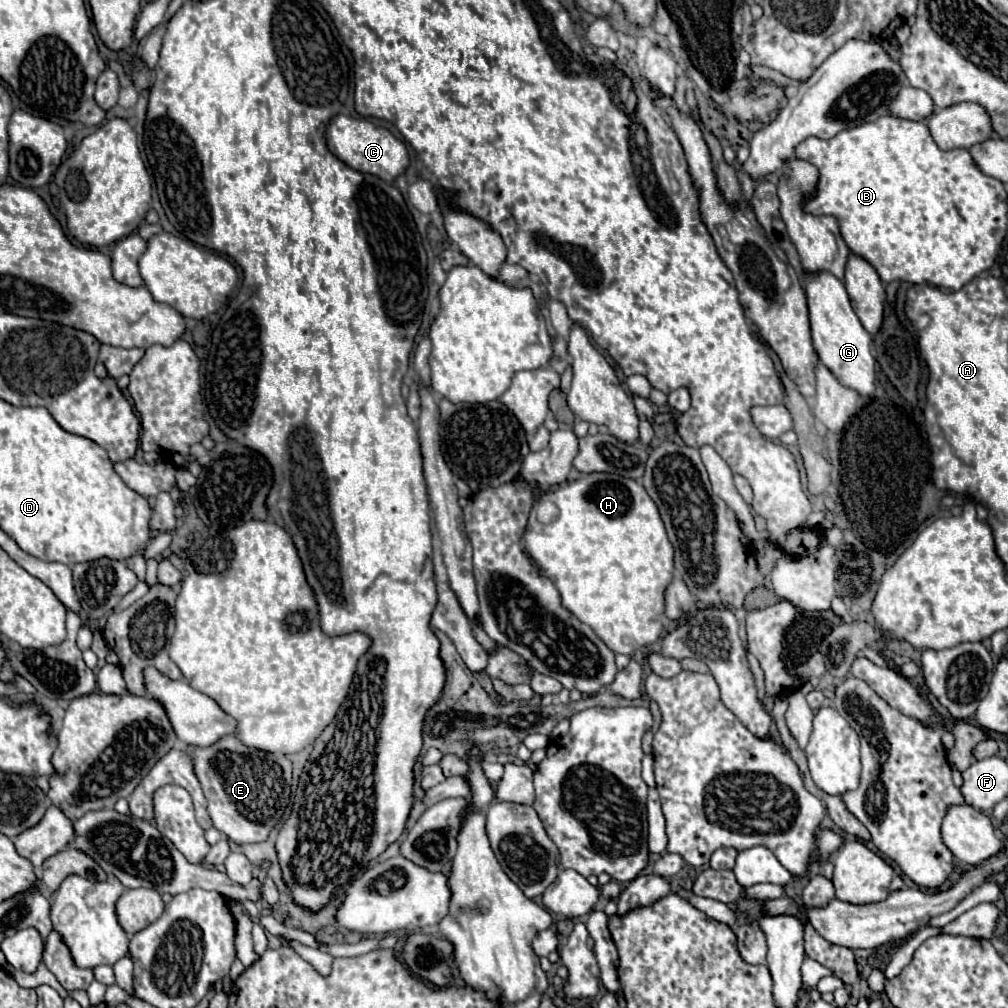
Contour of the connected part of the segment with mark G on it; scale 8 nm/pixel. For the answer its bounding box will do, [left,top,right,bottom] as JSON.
[804,273,876,397]

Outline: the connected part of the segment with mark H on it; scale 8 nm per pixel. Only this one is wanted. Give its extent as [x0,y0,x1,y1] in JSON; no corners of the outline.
[524,473,674,655]

